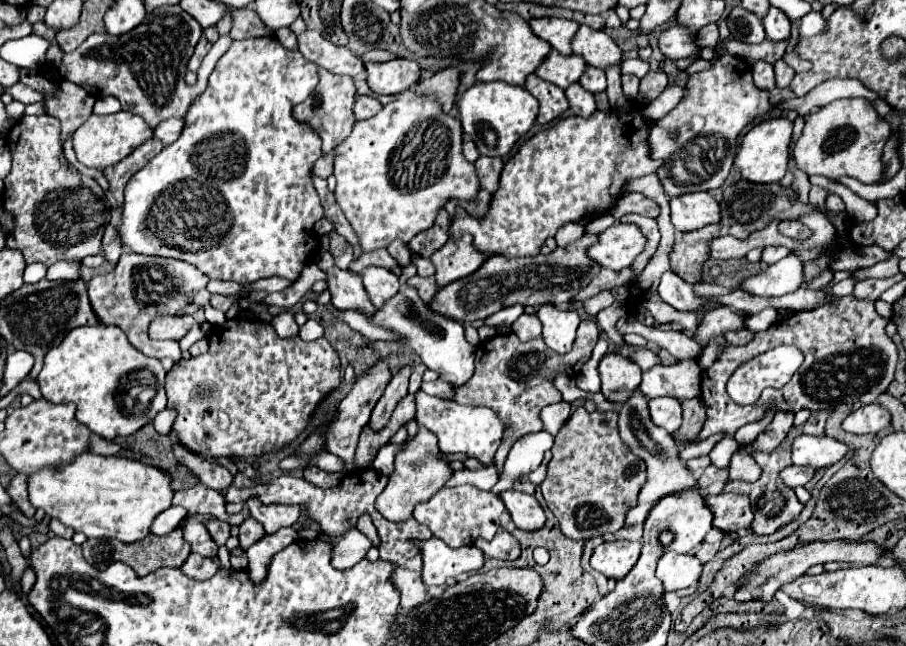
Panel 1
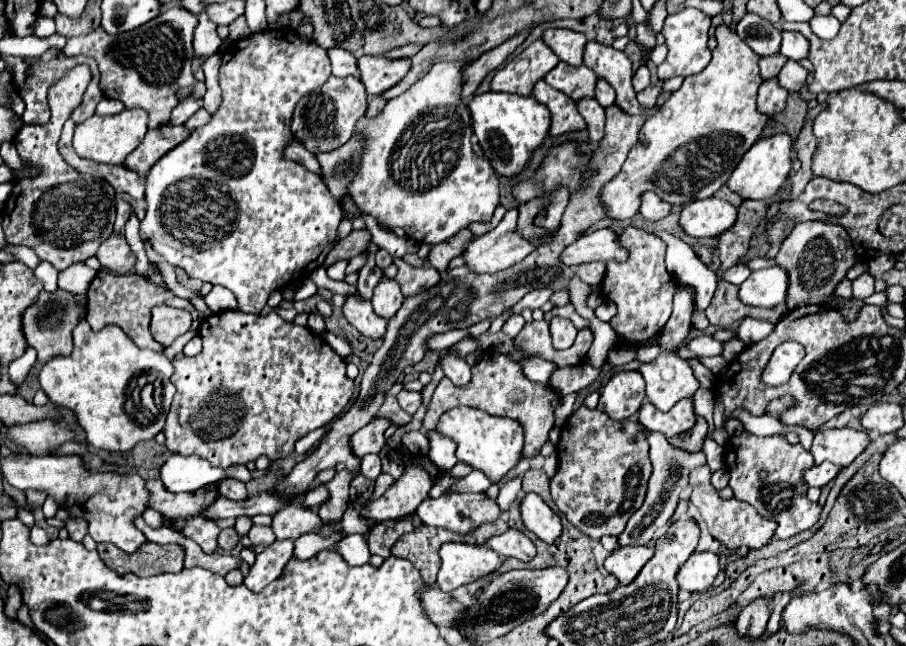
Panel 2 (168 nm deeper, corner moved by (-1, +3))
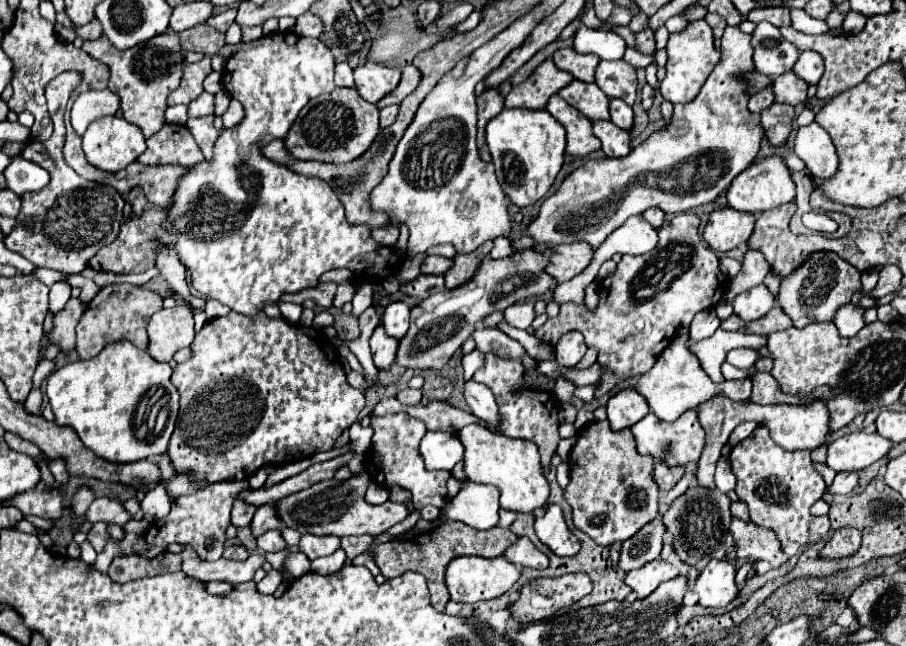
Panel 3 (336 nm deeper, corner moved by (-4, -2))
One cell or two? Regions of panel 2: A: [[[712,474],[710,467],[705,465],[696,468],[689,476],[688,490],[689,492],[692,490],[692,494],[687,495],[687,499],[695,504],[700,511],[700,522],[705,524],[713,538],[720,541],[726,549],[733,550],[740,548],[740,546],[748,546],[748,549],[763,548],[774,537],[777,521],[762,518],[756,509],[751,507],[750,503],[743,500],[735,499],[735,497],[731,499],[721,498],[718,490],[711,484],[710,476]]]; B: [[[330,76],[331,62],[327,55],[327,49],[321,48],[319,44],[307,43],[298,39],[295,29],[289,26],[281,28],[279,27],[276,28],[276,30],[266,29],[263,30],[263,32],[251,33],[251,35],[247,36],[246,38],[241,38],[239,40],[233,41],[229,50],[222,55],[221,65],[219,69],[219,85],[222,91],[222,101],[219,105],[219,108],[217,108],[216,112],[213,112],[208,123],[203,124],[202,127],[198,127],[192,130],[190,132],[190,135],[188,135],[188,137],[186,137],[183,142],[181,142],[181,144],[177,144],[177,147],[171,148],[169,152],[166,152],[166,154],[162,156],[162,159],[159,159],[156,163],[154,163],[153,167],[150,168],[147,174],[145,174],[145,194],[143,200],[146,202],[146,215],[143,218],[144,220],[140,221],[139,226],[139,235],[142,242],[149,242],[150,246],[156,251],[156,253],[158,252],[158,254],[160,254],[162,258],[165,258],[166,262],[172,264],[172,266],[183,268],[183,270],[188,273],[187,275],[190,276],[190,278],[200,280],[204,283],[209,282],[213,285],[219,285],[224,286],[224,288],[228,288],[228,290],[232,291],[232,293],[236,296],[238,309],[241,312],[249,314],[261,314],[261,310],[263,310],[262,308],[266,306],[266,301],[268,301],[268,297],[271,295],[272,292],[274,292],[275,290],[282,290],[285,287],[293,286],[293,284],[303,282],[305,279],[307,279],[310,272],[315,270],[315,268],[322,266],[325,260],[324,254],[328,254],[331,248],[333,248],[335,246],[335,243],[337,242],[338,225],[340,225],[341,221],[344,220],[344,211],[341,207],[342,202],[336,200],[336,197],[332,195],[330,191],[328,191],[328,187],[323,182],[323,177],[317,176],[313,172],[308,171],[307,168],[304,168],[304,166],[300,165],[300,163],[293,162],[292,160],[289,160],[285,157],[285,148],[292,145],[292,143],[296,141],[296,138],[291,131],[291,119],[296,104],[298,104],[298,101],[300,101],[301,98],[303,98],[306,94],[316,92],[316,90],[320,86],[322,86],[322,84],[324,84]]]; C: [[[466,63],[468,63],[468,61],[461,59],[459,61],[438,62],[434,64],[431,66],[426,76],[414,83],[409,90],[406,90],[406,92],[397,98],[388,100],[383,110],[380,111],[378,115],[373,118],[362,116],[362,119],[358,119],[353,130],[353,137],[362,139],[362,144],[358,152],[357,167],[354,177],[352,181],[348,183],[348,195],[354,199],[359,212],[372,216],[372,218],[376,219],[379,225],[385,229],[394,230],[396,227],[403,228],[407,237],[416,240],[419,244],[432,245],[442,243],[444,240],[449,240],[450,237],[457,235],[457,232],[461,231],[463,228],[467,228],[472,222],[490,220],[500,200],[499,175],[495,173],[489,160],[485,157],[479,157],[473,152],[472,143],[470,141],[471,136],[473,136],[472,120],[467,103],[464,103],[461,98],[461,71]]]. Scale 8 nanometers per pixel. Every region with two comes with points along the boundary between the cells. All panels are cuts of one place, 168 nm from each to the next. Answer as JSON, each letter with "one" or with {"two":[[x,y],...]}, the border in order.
{"A":"one","B":"one","C":"one"}

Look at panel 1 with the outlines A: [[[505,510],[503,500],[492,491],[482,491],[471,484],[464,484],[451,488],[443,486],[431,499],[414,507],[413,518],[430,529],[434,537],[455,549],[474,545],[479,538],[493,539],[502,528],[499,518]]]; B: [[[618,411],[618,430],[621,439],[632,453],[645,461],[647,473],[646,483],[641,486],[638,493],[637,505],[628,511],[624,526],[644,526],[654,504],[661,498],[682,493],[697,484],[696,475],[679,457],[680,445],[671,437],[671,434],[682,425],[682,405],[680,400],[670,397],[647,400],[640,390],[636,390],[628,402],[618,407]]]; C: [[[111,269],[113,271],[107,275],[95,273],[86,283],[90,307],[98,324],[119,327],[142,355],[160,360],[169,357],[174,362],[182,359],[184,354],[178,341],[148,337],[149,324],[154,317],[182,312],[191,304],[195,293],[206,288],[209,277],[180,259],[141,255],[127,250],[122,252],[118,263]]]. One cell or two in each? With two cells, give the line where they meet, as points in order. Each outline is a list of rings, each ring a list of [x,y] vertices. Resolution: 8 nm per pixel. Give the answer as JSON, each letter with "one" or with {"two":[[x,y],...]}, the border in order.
{"A":"one","B":{"two":[[648,400],[647,407],[650,420],[670,434]]},"C":"one"}

